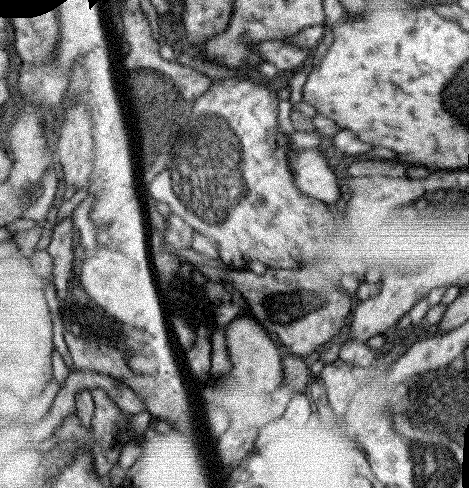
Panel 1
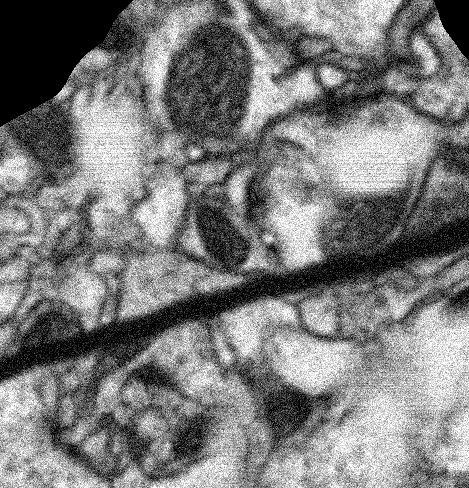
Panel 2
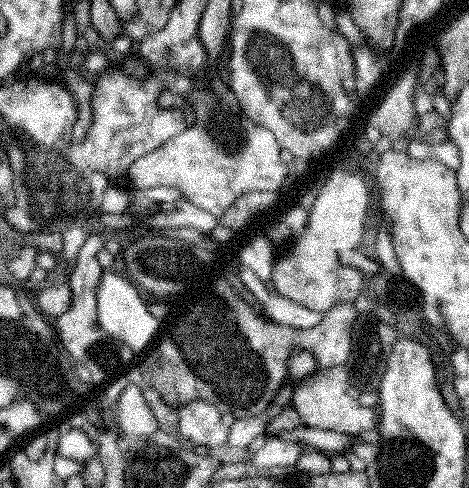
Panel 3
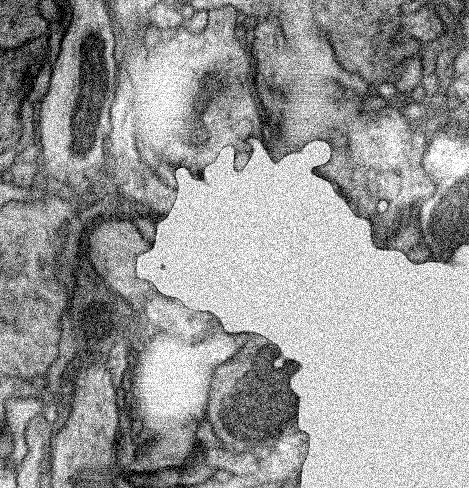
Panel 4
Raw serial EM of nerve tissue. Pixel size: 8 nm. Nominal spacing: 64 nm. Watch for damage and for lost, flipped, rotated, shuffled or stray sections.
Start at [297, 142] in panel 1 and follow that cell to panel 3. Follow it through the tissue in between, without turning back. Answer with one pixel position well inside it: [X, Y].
[96, 63]

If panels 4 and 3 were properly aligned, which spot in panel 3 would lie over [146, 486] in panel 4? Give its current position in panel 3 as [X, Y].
[341, 447]

